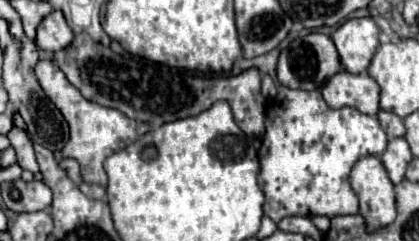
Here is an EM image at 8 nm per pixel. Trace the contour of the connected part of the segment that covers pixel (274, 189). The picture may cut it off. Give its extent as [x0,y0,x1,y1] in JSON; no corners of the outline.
[258,87,386,223]

